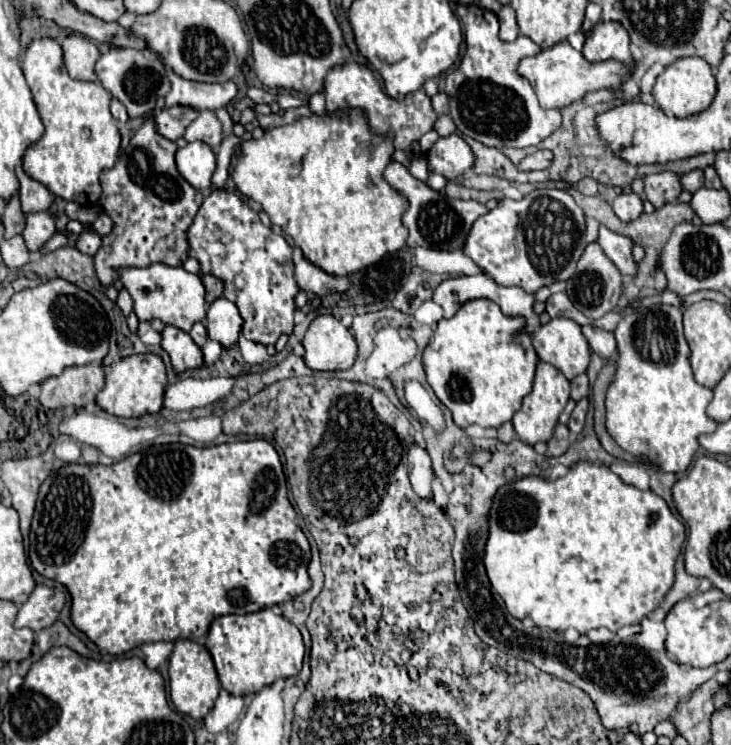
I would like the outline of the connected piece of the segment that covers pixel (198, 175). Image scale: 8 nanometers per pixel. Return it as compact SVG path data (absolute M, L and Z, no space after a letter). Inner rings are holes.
M189 142L185 148L177 150L177 168L181 176L197 190L211 186L211 176L215 172L215 154L205 142Z

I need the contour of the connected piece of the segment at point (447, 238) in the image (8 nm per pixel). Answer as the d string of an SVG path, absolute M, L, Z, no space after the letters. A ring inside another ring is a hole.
M391 162L385 168L383 176L391 188L395 188L399 194L403 194L409 200L409 208L403 214L403 226L407 226L407 230L409 230L409 238L407 238L409 248L429 246L435 250L457 250L463 246L463 240L465 240L465 234L469 232L469 226L481 214L487 212L487 208L475 200L453 200L441 192L431 190L425 182L413 178L409 174L409 170L399 162Z

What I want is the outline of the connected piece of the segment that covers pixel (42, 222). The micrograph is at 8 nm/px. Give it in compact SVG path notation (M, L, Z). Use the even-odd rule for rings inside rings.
M47 212L27 214L27 226L23 230L23 238L31 252L39 252L53 234L55 234L55 220Z

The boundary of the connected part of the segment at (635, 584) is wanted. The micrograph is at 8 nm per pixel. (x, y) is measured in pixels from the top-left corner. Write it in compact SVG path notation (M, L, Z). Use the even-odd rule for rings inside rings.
M577 462L573 466L573 470L569 470L567 476L563 476L555 482L537 478L537 476L527 476L523 480L505 484L497 490L491 510L489 510L489 538L485 544L483 564L485 564L485 570L491 580L493 590L503 598L511 616L515 616L519 620L531 618L535 626L547 626L557 632L563 632L567 628L575 628L579 634L587 634L593 628L609 628L611 632L617 632L623 626L639 624L649 612L653 612L661 604L661 600L673 586L675 560L677 560L681 546L685 542L685 526L679 520L675 524L675 520L677 518L669 510L667 502L661 496L653 494L651 490L639 490L635 486L623 484L621 478L617 474L613 474L607 466L595 466L593 462Z

